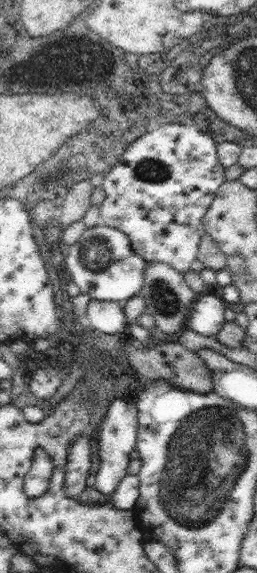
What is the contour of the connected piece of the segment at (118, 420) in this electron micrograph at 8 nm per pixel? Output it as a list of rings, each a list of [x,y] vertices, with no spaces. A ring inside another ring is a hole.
[[[114,399],[107,409],[102,421],[101,439],[98,445],[98,452],[101,456],[98,473],[95,475],[94,487],[109,498],[116,491],[123,477],[128,475],[129,455],[136,450],[136,437],[138,432],[137,406],[125,399]]]

